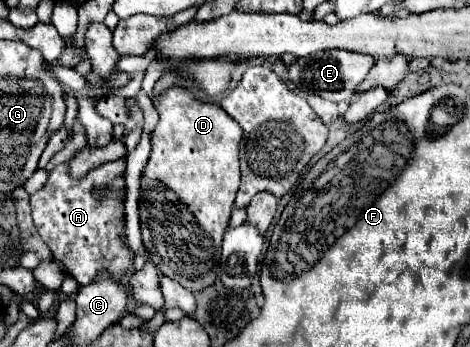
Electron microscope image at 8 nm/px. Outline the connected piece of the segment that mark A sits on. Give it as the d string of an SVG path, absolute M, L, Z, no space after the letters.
M117 159L81 179L69 177L67 165L57 165L45 187L31 195L39 235L81 287L93 283L101 271L111 271L121 281L133 269L133 253L125 247L125 189L125 159Z

